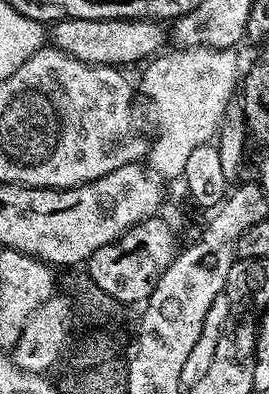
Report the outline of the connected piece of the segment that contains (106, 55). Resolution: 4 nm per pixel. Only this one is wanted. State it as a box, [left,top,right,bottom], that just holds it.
[51,19,167,69]

